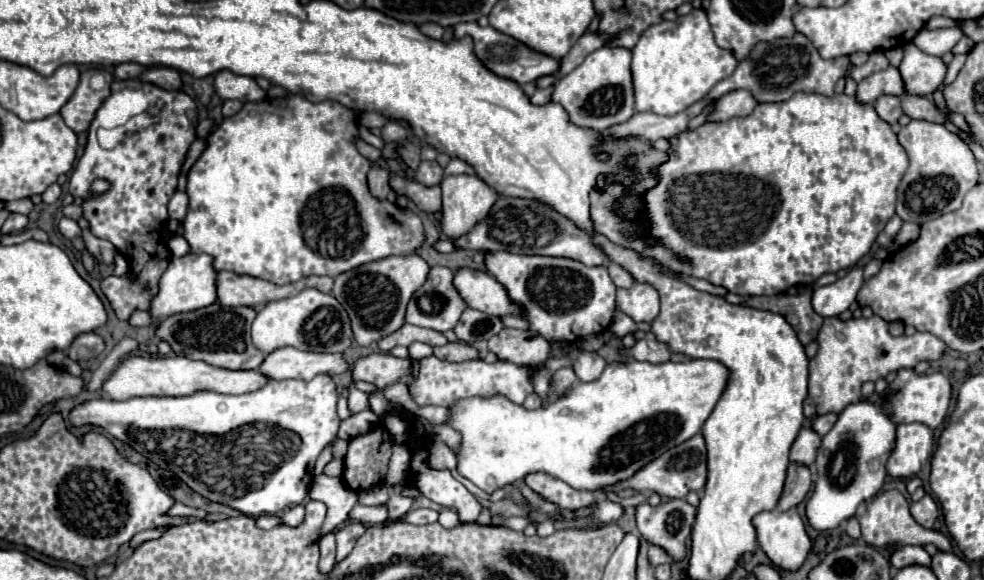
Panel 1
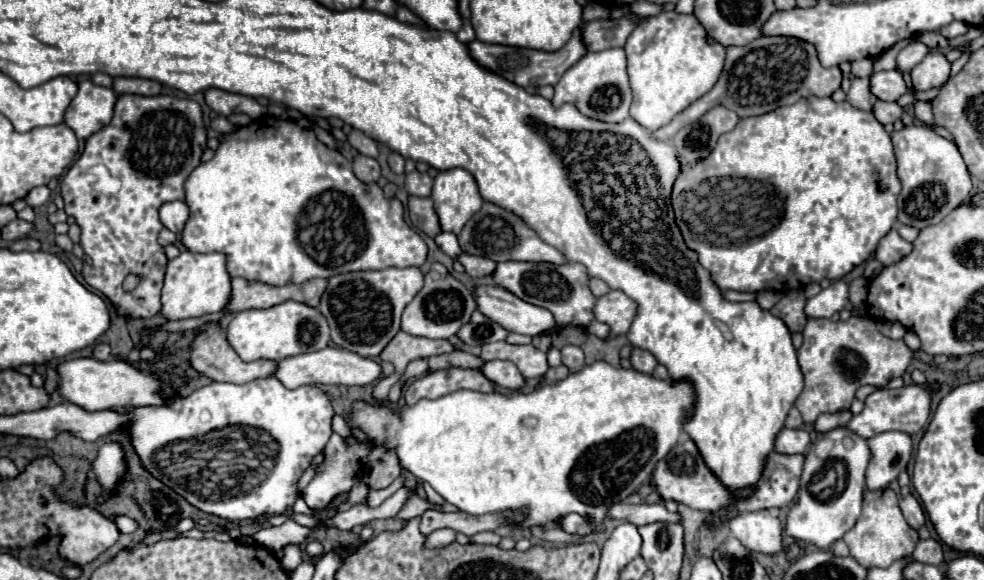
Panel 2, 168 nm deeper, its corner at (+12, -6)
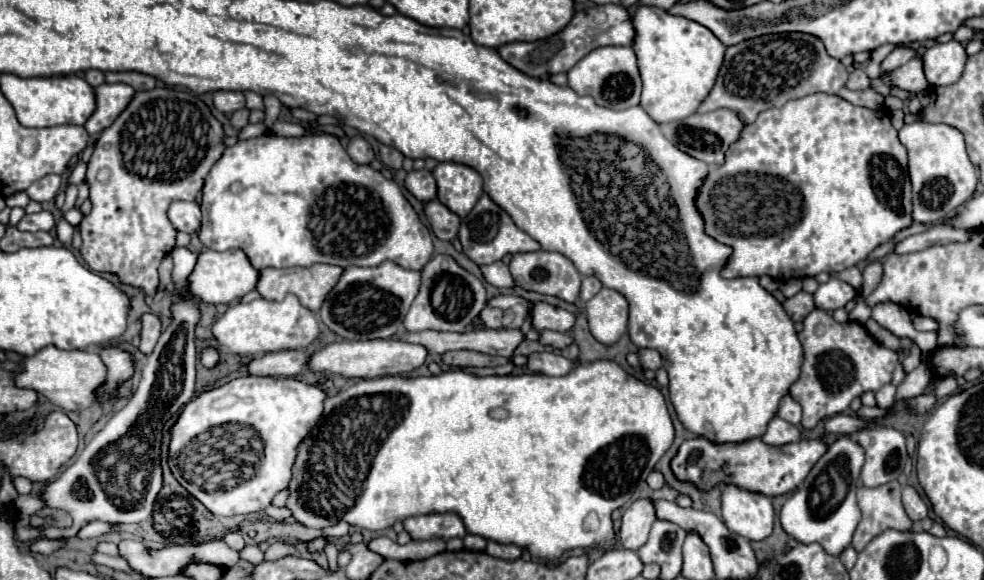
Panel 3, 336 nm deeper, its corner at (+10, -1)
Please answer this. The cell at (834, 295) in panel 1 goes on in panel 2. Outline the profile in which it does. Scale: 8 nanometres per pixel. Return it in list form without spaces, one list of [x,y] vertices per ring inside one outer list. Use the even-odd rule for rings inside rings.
[[[834,280],[828,288],[806,302],[806,314],[810,318],[832,318],[848,304],[848,286],[842,280]]]

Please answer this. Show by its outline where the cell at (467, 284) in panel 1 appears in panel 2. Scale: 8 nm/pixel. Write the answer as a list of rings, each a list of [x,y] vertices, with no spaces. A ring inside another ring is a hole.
[[[478,286],[476,302],[480,312],[488,312],[488,316],[498,324],[504,324],[508,332],[534,338],[556,328],[556,320],[550,310],[528,304],[502,286]]]

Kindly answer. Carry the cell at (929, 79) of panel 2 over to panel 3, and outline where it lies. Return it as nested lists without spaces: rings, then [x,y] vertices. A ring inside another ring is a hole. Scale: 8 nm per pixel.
[[[958,41],[936,43],[922,55],[924,75],[930,87],[938,85],[952,85],[960,79],[966,63],[964,45]]]

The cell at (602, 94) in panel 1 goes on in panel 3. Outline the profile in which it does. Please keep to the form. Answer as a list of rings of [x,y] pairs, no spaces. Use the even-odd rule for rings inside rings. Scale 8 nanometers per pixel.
[[[598,47],[590,51],[568,71],[568,87],[572,87],[578,95],[590,95],[600,107],[628,109],[638,105],[642,81],[632,47]]]

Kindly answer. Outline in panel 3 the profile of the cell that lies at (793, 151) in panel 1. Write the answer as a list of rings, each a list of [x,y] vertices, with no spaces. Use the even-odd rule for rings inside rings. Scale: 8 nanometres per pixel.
[[[814,93],[806,95],[802,99],[794,99],[786,103],[780,109],[766,109],[758,119],[750,125],[744,125],[742,135],[738,137],[738,143],[730,145],[730,151],[726,151],[726,163],[722,167],[710,169],[706,179],[702,181],[702,187],[696,195],[696,207],[698,213],[704,219],[704,231],[718,243],[724,243],[732,247],[732,255],[722,267],[722,275],[726,279],[732,277],[760,277],[770,275],[778,281],[788,281],[796,277],[814,277],[822,271],[826,273],[840,273],[848,267],[854,267],[856,263],[864,261],[878,245],[886,243],[896,231],[908,227],[912,223],[912,191],[908,187],[908,169],[906,169],[906,149],[898,141],[898,131],[892,127],[888,113],[872,111],[866,107],[852,105],[850,101],[838,97],[838,95],[826,95],[826,93]]]

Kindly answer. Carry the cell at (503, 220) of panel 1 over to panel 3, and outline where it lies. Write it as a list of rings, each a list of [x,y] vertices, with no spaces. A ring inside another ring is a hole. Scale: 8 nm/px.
[[[486,193],[480,197],[476,207],[462,219],[458,237],[460,237],[460,243],[464,247],[464,253],[478,265],[494,263],[494,261],[502,259],[506,253],[514,255],[514,253],[528,253],[528,251],[542,249],[540,243],[536,239],[532,239],[528,233],[524,233],[522,229],[518,229],[514,225],[512,217],[502,207],[498,207]]]

